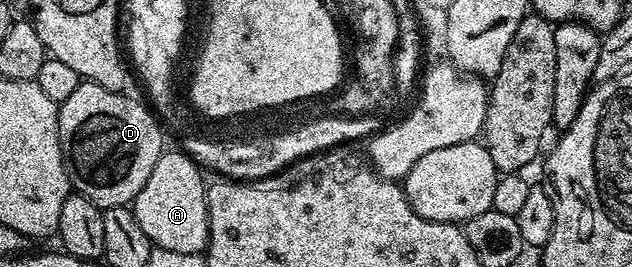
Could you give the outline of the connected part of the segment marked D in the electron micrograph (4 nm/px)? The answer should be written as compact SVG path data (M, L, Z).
M80 80L77 91L73 91L69 99L58 102L59 142L63 161L67 165L67 178L74 192L87 197L102 210L118 205L130 206L141 187L145 187L145 179L153 175L153 167L157 167L157 159L165 151L163 133L159 130L160 122L156 114L143 101L144 106L127 96L126 92L105 91L105 87L97 83Z

